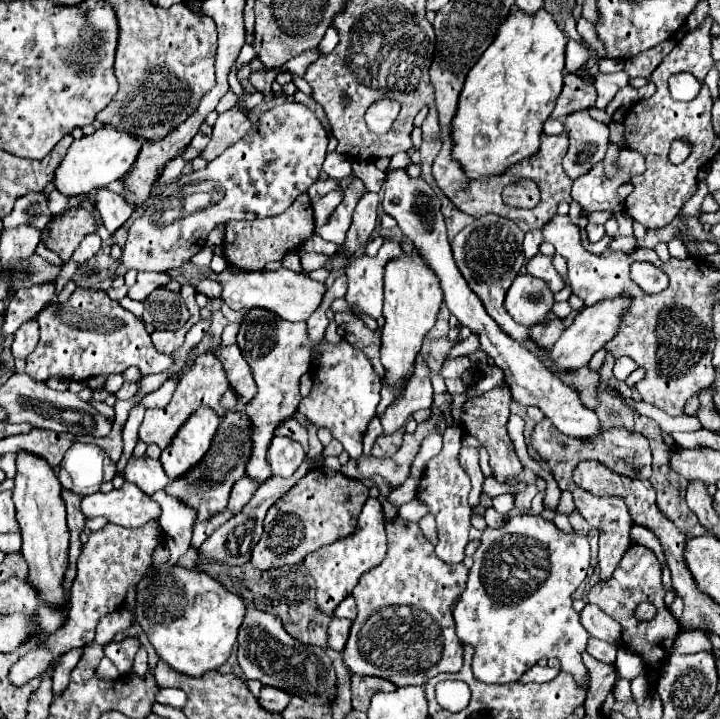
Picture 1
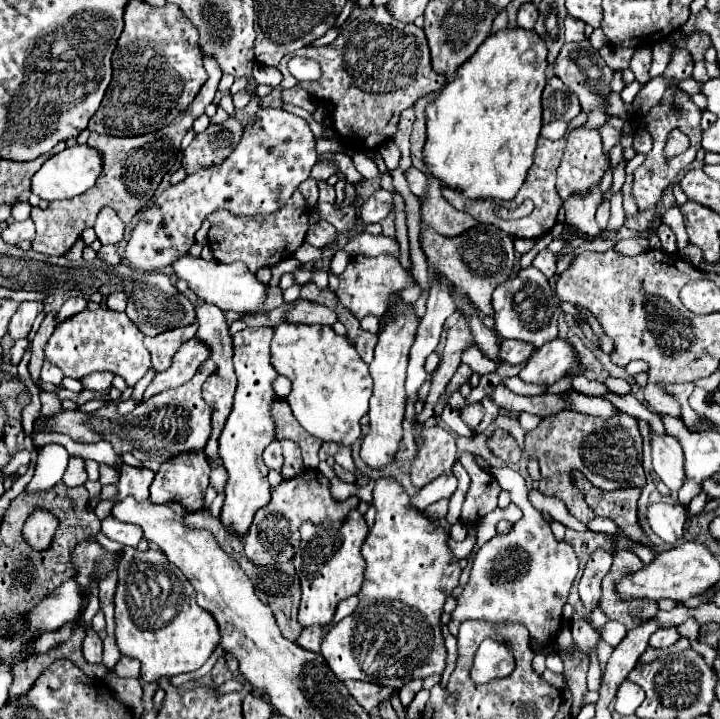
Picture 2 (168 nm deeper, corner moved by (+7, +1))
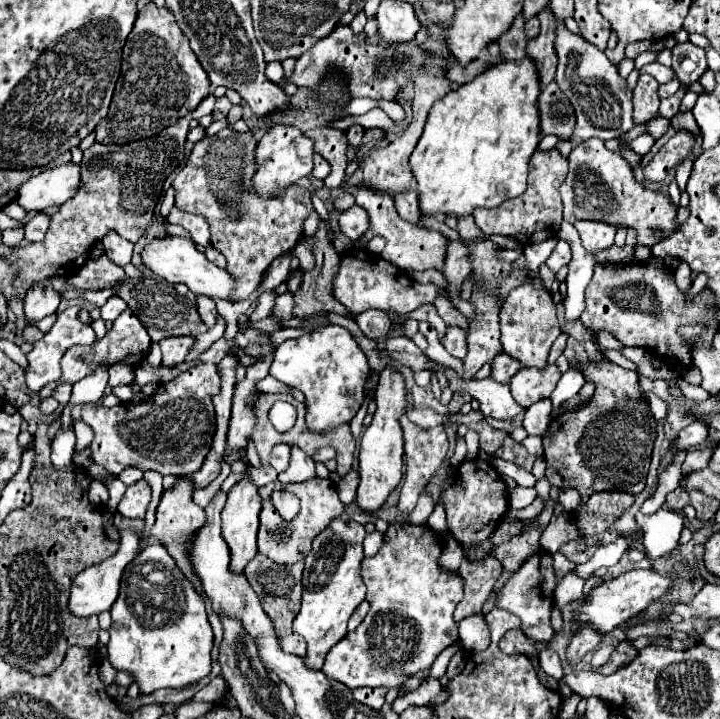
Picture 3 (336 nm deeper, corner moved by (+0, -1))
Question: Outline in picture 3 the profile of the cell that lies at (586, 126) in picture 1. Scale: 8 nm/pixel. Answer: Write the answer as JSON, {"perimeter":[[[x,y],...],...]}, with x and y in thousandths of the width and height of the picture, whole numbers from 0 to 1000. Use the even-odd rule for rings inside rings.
{"perimeter":[[[822,192],[803,197],[789,223],[792,239],[778,259],[783,306],[833,306],[853,314],[878,314],[886,325],[886,339],[894,342],[908,342],[914,337],[914,331],[908,328],[911,320],[919,320],[922,331],[939,323],[939,314],[933,312],[933,306],[939,303],[939,287],[931,281],[931,273],[919,267],[906,267],[886,256],[872,225],[861,214],[847,211],[836,195]]]}

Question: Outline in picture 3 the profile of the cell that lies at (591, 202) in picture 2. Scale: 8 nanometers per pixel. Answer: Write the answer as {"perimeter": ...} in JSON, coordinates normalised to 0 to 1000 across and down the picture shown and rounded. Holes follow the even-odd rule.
{"perimeter":[[[800,306],[797,314],[806,323],[808,342],[817,350],[831,350],[831,348],[847,345],[853,339],[856,314],[850,314],[850,312],[839,312],[839,309],[828,309],[828,306]]]}

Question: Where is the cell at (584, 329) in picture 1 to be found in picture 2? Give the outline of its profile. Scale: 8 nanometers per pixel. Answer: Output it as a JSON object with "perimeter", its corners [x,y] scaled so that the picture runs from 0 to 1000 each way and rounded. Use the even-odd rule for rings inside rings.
{"perimeter":[[[771,470],[768,476],[757,478],[729,506],[721,526],[732,534],[757,534],[765,537],[768,531],[779,529],[785,515],[799,503],[799,487],[788,473]]]}

